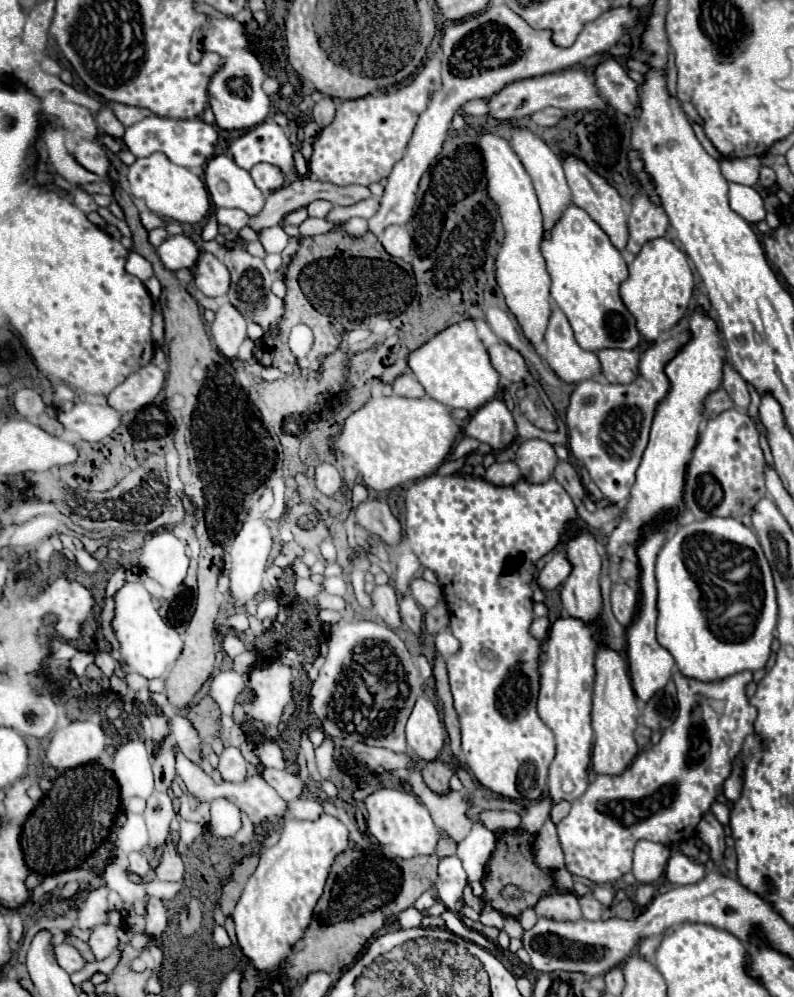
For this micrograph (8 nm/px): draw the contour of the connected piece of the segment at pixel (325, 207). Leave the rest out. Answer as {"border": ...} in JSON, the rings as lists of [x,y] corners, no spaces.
{"border":[[[314,200],[314,202],[310,202],[310,204],[306,206],[308,216],[316,216],[316,218],[324,218],[332,208],[334,208],[334,206],[332,206],[330,202],[326,202],[326,200]]]}

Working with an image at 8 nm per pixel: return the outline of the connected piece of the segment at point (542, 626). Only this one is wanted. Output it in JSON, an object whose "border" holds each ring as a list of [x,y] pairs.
{"border":[[[534,618],[530,624],[530,634],[538,640],[546,640],[548,638],[548,624],[550,624],[548,618]]]}

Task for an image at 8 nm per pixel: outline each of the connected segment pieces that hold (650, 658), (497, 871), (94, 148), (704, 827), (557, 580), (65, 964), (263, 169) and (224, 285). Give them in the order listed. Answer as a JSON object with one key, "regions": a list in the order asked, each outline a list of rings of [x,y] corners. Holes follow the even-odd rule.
{"regions":[[[[656,528],[650,534],[644,536],[644,540],[638,546],[638,558],[640,558],[640,594],[642,594],[642,606],[640,612],[636,614],[634,622],[630,624],[628,632],[626,632],[626,642],[628,642],[628,666],[630,666],[630,680],[632,680],[632,688],[634,694],[638,696],[638,700],[648,702],[656,692],[660,692],[668,680],[672,678],[672,668],[674,668],[674,658],[672,654],[662,648],[656,640],[656,578],[654,578],[654,562],[656,556],[660,552],[664,544],[664,530]]],[[[514,830],[514,832],[496,832],[496,836],[498,836],[496,848],[494,848],[494,852],[492,852],[492,856],[486,864],[486,878],[482,880],[484,894],[482,894],[482,898],[478,898],[472,892],[464,892],[466,906],[474,908],[476,912],[482,912],[482,902],[488,902],[502,916],[518,918],[526,908],[536,906],[536,902],[542,896],[560,892],[554,884],[554,872],[552,870],[542,870],[534,862],[534,844],[532,844],[534,836],[532,834]],[[526,844],[528,844],[528,858],[526,858]],[[504,884],[520,884],[520,890],[524,892],[524,896],[520,900],[504,900],[504,896],[500,896],[500,888],[504,888]]],[[[80,142],[76,146],[76,152],[74,152],[74,158],[90,172],[98,174],[98,176],[106,176],[108,170],[110,170],[110,160],[104,152],[104,148],[96,142]]],[[[706,812],[702,816],[702,820],[698,822],[696,826],[696,832],[698,832],[698,838],[710,846],[710,858],[716,866],[722,864],[722,858],[724,858],[724,828],[722,824],[716,820],[716,816],[712,812]]],[[[556,552],[556,554],[552,554],[552,558],[546,562],[546,566],[538,572],[536,584],[538,584],[538,588],[542,588],[542,590],[554,590],[554,588],[558,588],[558,586],[568,578],[570,572],[572,572],[572,566],[568,564],[564,552]]],[[[60,944],[54,948],[56,952],[56,958],[58,958],[58,964],[68,972],[76,972],[76,970],[82,970],[86,966],[86,960],[80,956],[80,952],[72,946],[72,944]]],[[[260,162],[250,170],[250,176],[254,180],[254,184],[262,190],[262,192],[274,192],[276,188],[282,188],[286,184],[286,176],[282,174],[282,170],[274,164],[266,164]]],[[[202,252],[194,270],[194,282],[198,290],[210,298],[226,296],[230,288],[230,274],[228,268],[214,254]]]]}

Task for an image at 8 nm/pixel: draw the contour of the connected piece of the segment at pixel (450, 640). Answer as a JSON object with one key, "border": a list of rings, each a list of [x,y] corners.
{"border":[[[444,630],[444,632],[438,632],[436,634],[436,650],[442,658],[448,658],[452,656],[458,648],[460,648],[460,642],[454,638],[454,634],[450,630]]]}

